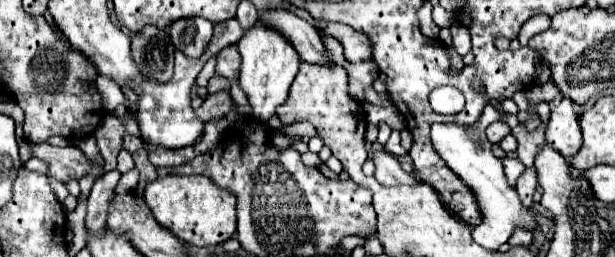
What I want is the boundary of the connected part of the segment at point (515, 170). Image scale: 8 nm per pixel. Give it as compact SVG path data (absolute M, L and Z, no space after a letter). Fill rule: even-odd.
M505 158L503 162L505 162L505 174L507 174L507 178L511 180L511 184L515 184L517 178L521 176L521 172L525 170L523 162L521 160L515 160L515 158Z

